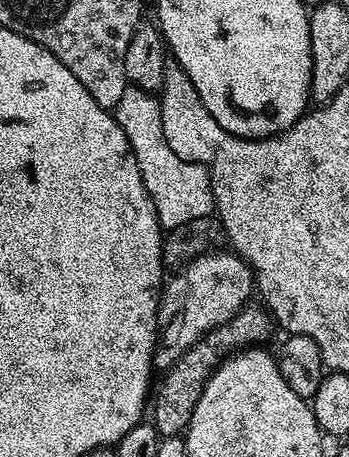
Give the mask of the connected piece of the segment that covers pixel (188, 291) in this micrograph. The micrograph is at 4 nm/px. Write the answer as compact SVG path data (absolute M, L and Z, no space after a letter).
M214 252L204 254L191 262L185 263L183 270L176 271L173 278L164 283L161 304L157 308L157 340L158 347L153 352L153 364L158 371L164 372L174 366L202 336L217 326L231 321L241 310L244 310L249 297L255 294L255 279L253 269L249 267L236 252Z

